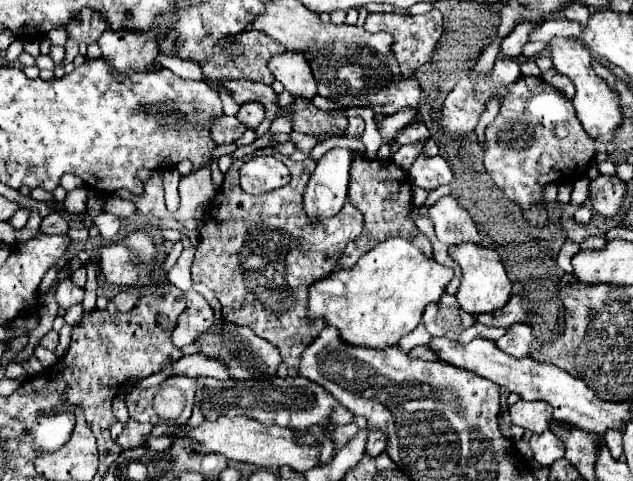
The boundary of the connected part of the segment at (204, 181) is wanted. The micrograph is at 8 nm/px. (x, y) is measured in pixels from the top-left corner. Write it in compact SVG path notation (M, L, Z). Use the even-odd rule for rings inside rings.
M209 166L193 170L191 174L183 176L179 182L179 194L181 194L181 202L177 212L173 212L177 222L185 222L189 218L195 218L197 206L205 204L213 198L215 188L211 184L211 174L209 174Z

